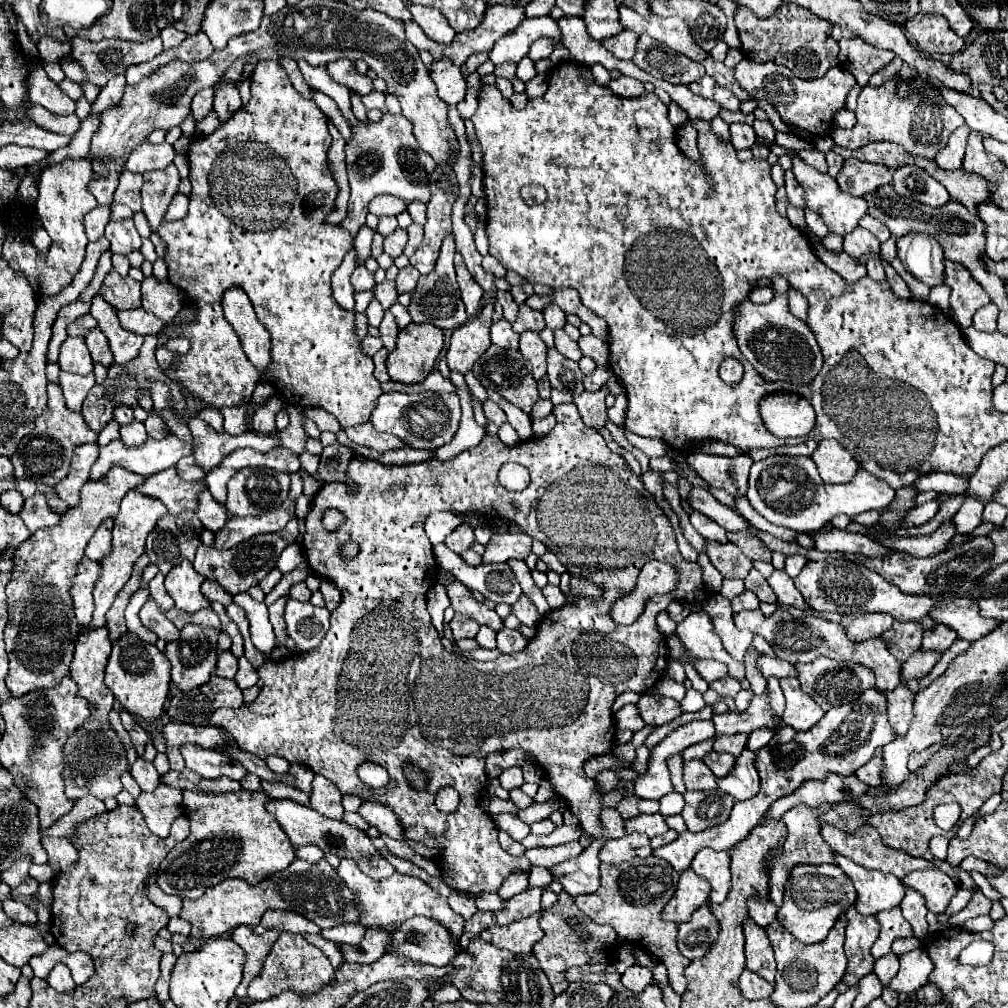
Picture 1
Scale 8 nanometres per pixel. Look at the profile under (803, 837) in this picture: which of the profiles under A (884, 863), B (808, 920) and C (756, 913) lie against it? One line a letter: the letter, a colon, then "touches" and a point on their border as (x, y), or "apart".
A: touches (826, 841)
B: touches (792, 871)
C: touches (773, 903)

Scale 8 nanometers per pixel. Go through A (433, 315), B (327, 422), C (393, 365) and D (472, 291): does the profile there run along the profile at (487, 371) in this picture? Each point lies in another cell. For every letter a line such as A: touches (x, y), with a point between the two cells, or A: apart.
A: apart
B: apart
C: apart
D: apart

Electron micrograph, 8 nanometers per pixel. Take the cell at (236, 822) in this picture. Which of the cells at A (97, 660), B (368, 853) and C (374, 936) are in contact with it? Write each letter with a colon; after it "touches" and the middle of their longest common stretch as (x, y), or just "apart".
A: apart
B: touches (278, 824)
C: apart

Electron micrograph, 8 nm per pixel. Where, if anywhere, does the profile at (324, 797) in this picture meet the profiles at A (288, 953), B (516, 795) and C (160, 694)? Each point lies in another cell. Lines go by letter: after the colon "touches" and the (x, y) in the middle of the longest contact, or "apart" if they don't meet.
A: apart
B: apart
C: apart

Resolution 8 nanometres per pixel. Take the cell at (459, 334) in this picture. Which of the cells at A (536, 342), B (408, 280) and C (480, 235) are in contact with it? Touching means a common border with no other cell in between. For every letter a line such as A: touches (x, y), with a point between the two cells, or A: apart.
A: apart
B: apart
C: apart

